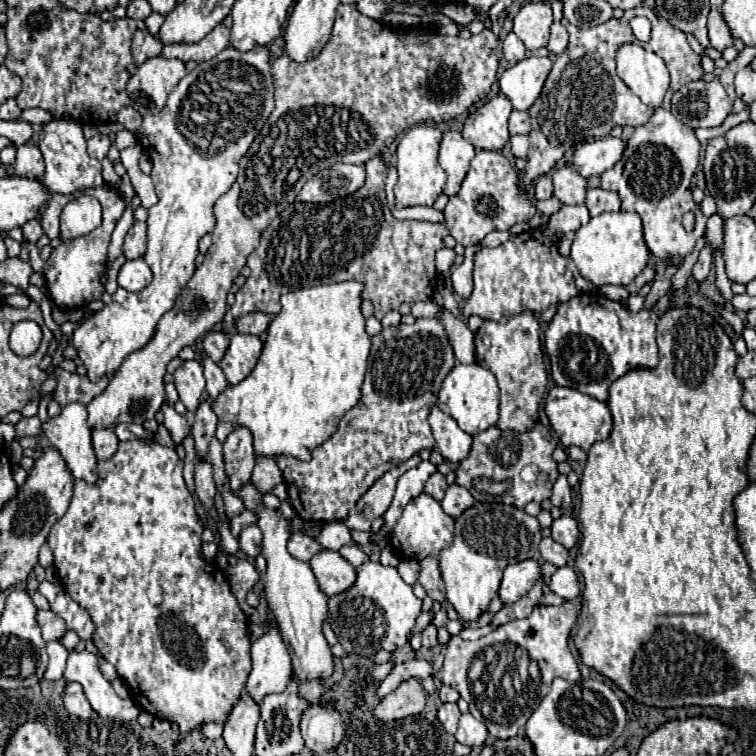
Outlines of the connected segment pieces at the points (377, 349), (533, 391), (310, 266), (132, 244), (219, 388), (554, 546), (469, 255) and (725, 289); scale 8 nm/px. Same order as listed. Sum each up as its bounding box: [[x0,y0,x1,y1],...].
[[277,318,455,522],[477,312,547,432],[221,154,449,334],[123,222,147,260],[201,352,227,398],[539,538,569,568],[451,246,481,298],[715,250,733,300]]

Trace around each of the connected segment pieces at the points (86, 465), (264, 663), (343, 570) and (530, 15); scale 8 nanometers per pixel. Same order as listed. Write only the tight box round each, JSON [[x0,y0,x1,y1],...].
[[43,404,97,484],[247,618,291,704],[309,550,355,596],[513,2,553,50]]

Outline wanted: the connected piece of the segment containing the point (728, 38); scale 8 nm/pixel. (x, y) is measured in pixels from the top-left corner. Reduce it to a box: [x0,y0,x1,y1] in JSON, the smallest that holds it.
[707,8,733,52]

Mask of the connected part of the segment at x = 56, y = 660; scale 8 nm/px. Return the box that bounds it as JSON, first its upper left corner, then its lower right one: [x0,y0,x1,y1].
[43,642,69,680]

